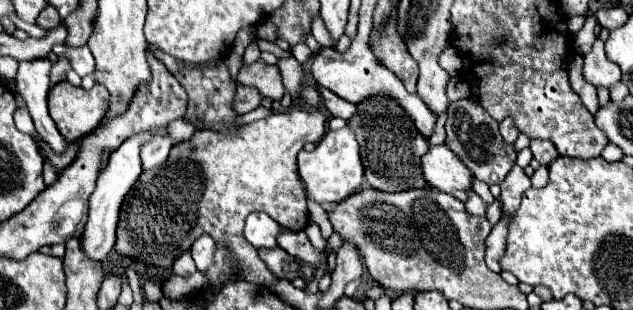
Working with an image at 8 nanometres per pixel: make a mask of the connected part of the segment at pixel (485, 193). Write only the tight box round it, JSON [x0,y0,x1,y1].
[472,178,495,205]

